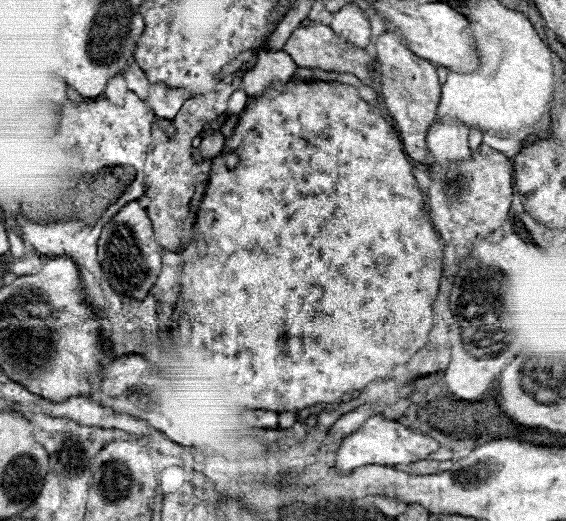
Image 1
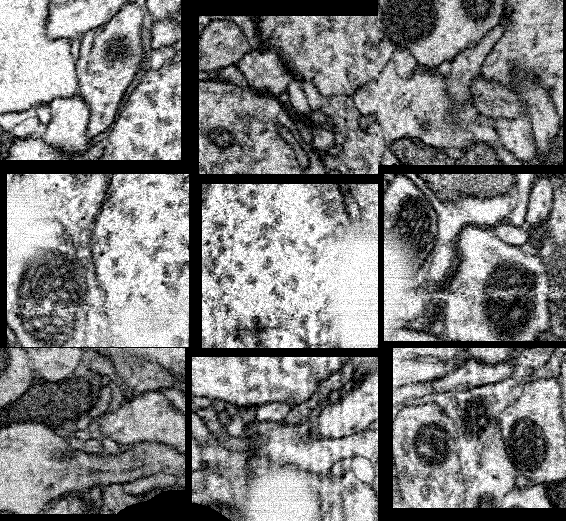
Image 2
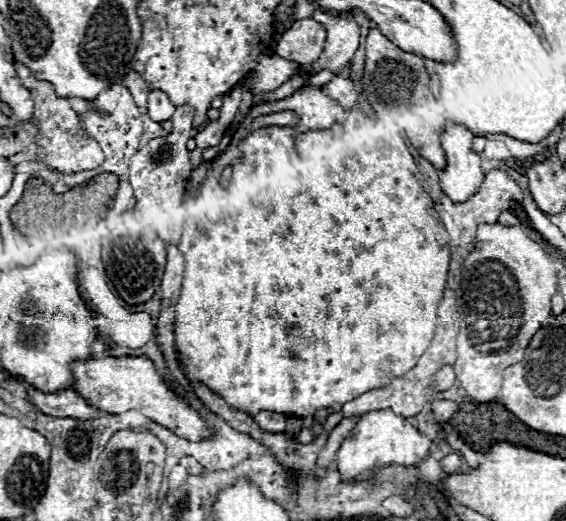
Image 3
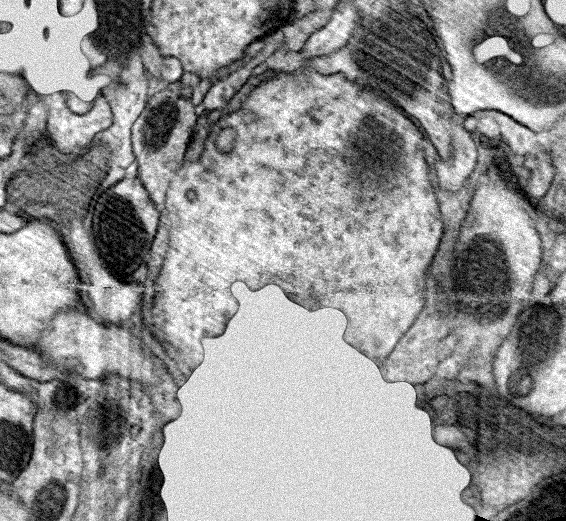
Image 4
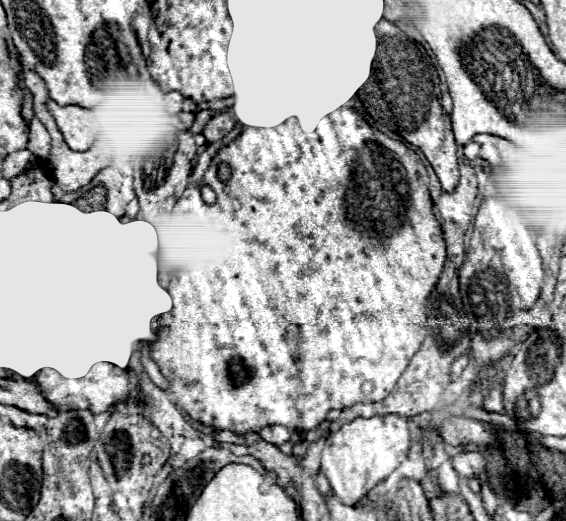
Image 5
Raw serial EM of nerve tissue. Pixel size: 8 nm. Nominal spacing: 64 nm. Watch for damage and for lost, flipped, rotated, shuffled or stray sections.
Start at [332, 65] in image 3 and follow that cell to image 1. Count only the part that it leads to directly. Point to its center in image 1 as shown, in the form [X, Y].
[351, 22]

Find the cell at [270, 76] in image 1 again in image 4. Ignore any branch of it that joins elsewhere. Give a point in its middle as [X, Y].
[296, 32]

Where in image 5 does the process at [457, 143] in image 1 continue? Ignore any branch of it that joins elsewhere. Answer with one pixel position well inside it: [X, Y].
[455, 206]

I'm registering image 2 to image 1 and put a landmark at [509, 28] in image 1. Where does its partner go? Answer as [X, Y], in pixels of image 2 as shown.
[6, 1]

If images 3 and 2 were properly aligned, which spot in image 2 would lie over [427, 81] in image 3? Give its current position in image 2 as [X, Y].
[83, 50]

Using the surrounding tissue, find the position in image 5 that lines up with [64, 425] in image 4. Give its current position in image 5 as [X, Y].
[73, 462]

